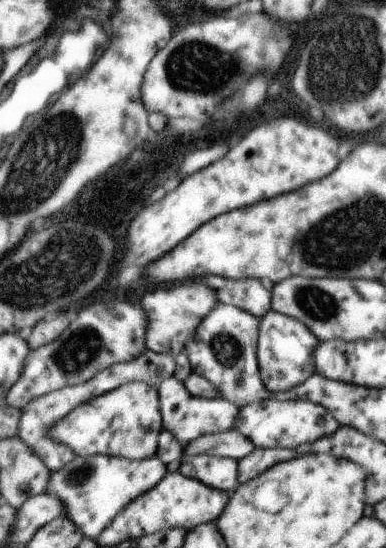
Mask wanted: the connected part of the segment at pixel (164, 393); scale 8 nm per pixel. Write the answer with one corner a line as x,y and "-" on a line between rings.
173,376
164,379
158,386
160,412
163,413
164,430
168,431
182,446
186,446
199,436
221,433
234,428
239,409
224,397
204,399
193,397
184,384

